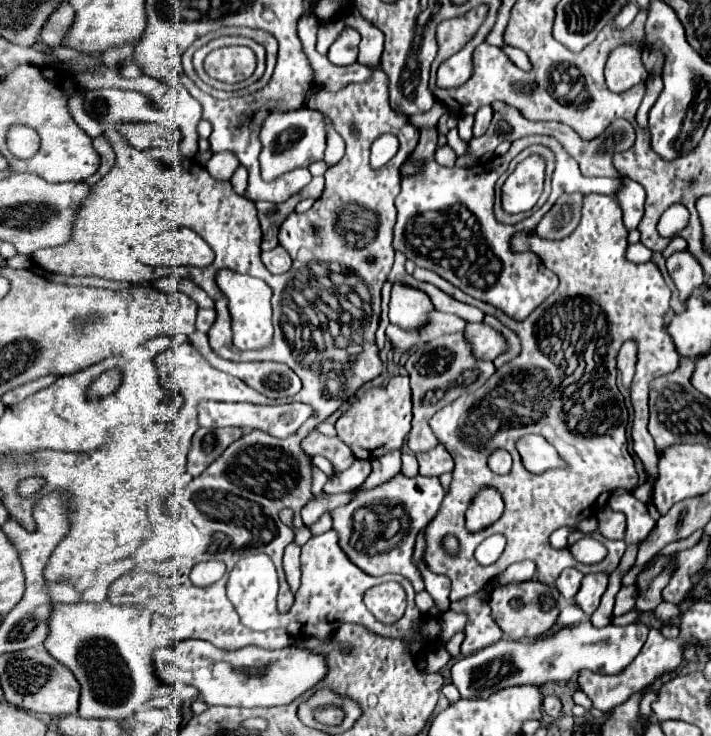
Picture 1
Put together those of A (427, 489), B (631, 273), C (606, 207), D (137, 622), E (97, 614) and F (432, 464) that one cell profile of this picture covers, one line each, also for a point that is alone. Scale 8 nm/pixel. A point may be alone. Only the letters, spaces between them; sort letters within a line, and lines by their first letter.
A
B C
D E
F

